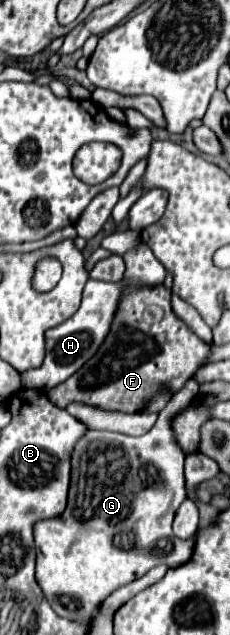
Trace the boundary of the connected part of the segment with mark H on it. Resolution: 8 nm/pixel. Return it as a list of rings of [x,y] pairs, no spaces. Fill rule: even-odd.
[[[97,279],[87,281],[87,285],[83,289],[83,303],[79,307],[79,311],[73,317],[69,317],[67,321],[63,321],[61,325],[57,325],[45,333],[45,361],[39,369],[25,371],[21,375],[21,381],[25,387],[49,391],[49,389],[53,389],[53,385],[59,385],[61,381],[69,379],[83,363],[87,363],[95,355],[95,351],[103,343],[105,335],[109,333],[109,327],[111,327],[111,321],[113,321],[113,315],[117,309],[117,301],[121,295],[121,287],[123,287],[123,283],[105,283],[105,281],[97,281]]]

